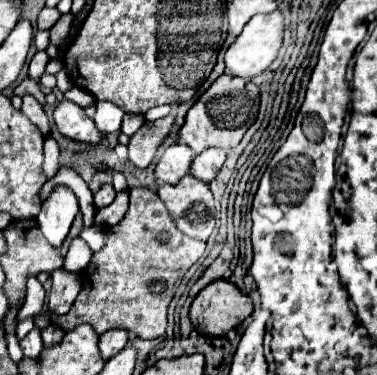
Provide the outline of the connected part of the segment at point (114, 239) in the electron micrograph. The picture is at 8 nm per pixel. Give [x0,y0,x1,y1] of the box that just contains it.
[35,188,207,338]

